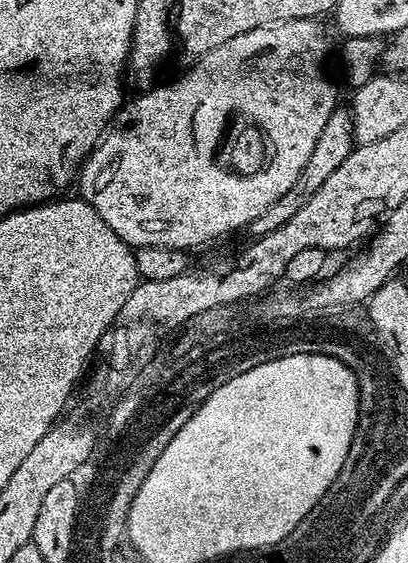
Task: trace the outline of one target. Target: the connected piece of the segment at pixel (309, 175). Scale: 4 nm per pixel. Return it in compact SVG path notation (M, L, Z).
M336 108L332 112L332 116L328 116L328 120L321 130L320 140L316 140L316 148L312 148L312 156L308 156L308 164L304 168L300 180L296 180L296 184L292 184L292 188L288 188L288 192L284 192L284 196L280 196L280 200L276 200L267 210L260 212L260 216L256 216L256 220L250 222L249 233L261 236L268 232L276 232L276 228L280 228L280 224L288 224L288 220L292 220L292 216L296 216L296 212L300 212L300 208L304 208L304 204L308 204L308 200L312 200L316 188L320 188L320 184L324 184L324 180L328 180L328 176L332 176L332 172L336 172L336 168L340 168L340 164L344 164L344 160L348 160L355 145L354 118L349 109Z

